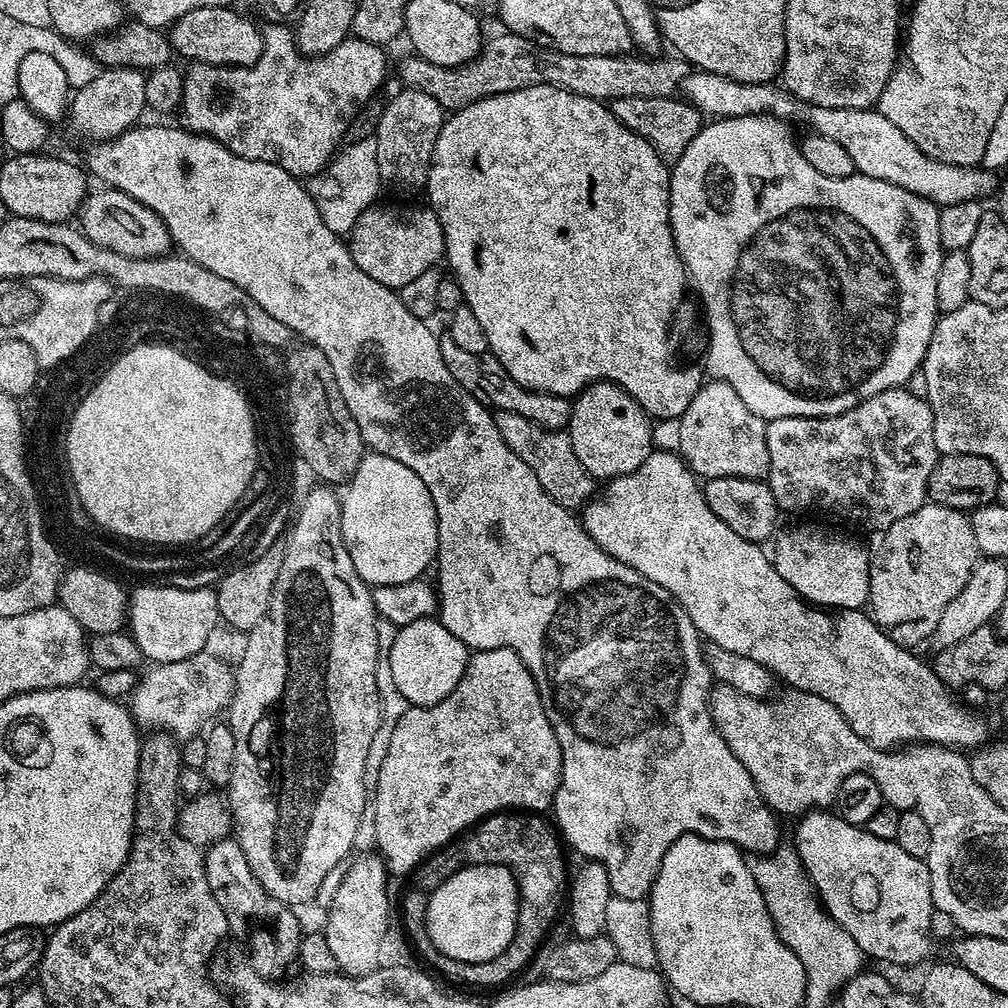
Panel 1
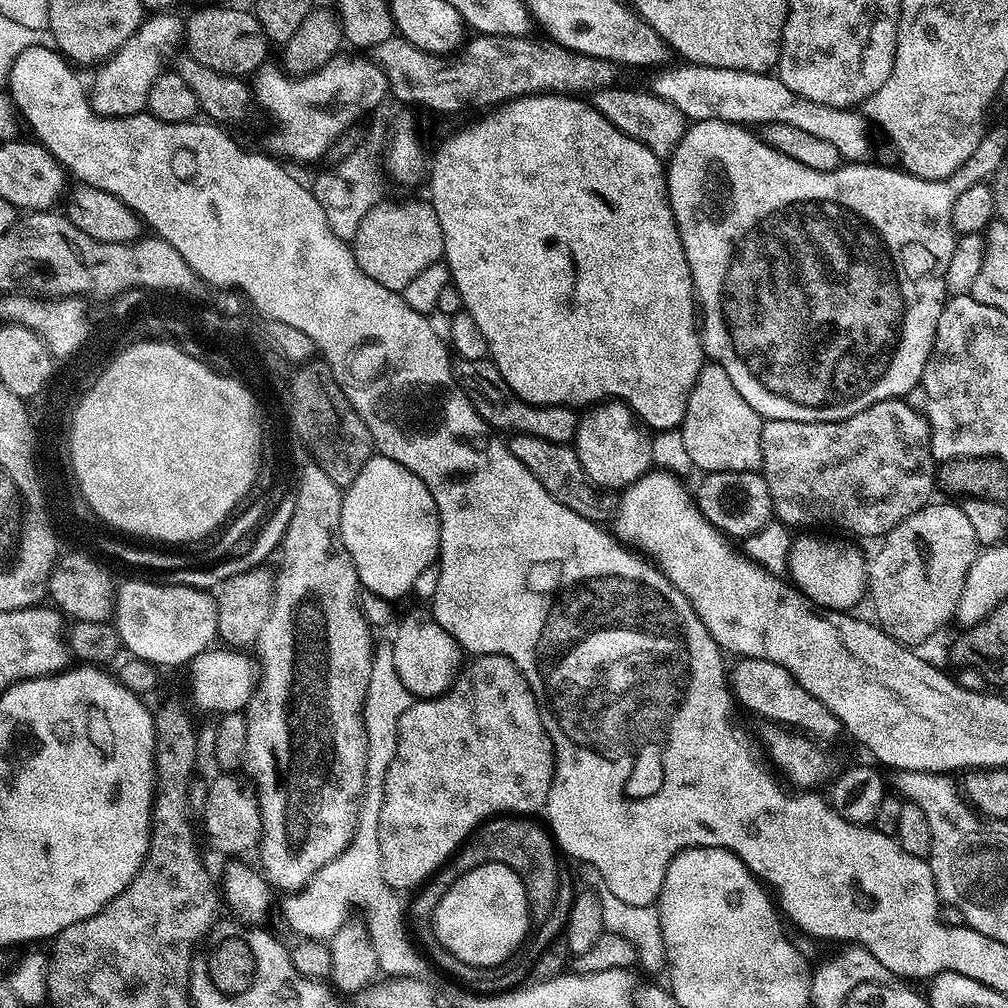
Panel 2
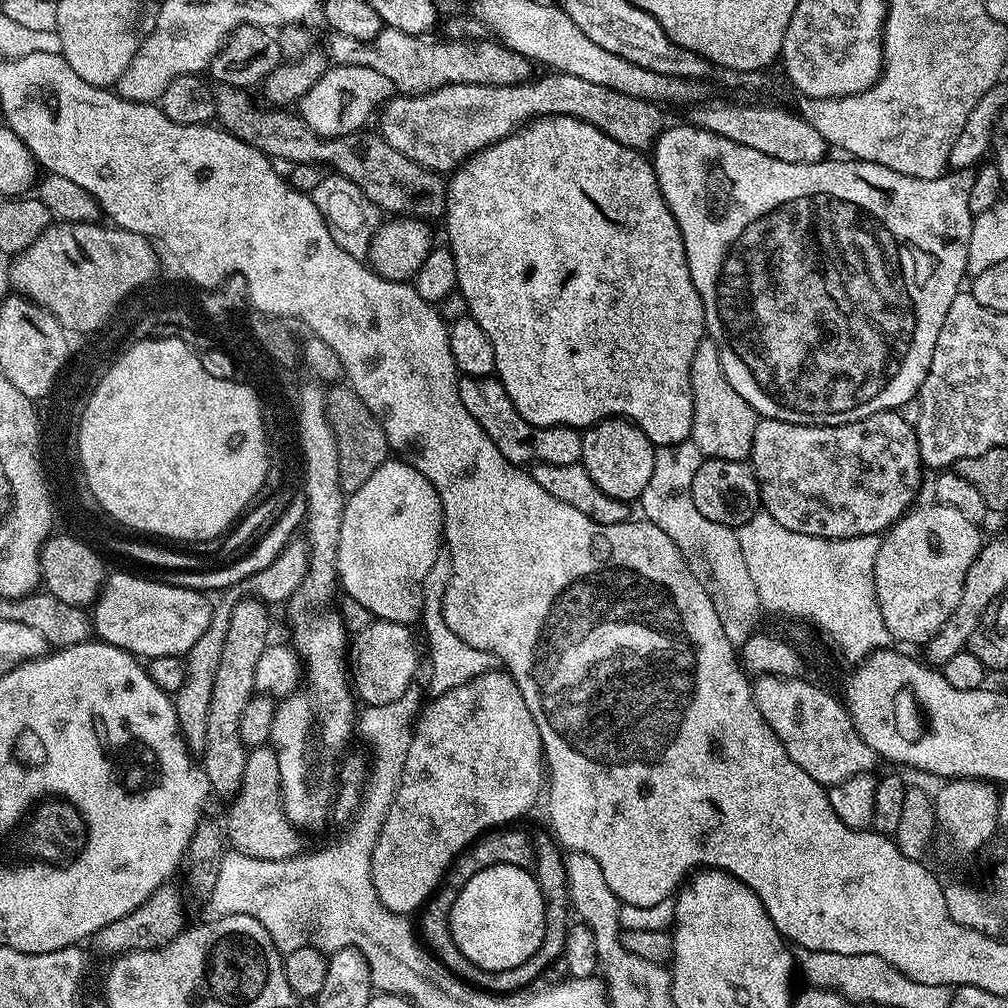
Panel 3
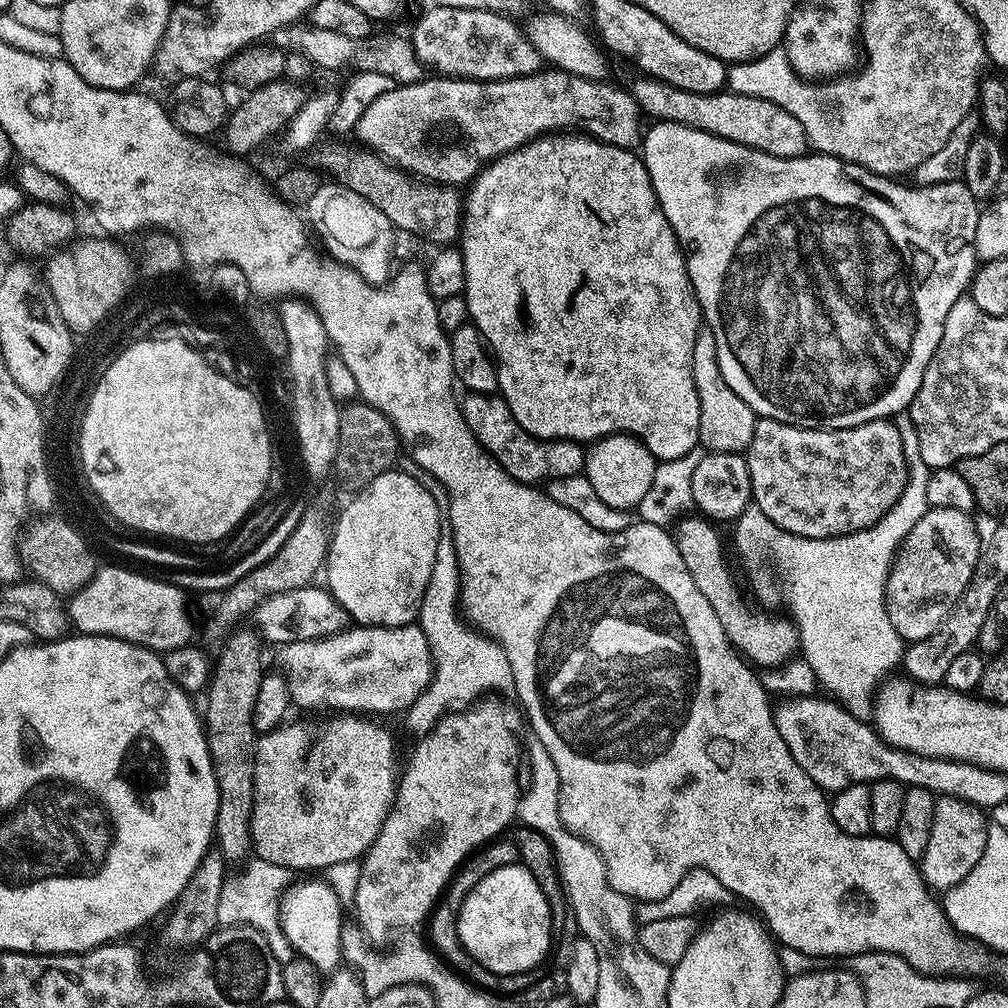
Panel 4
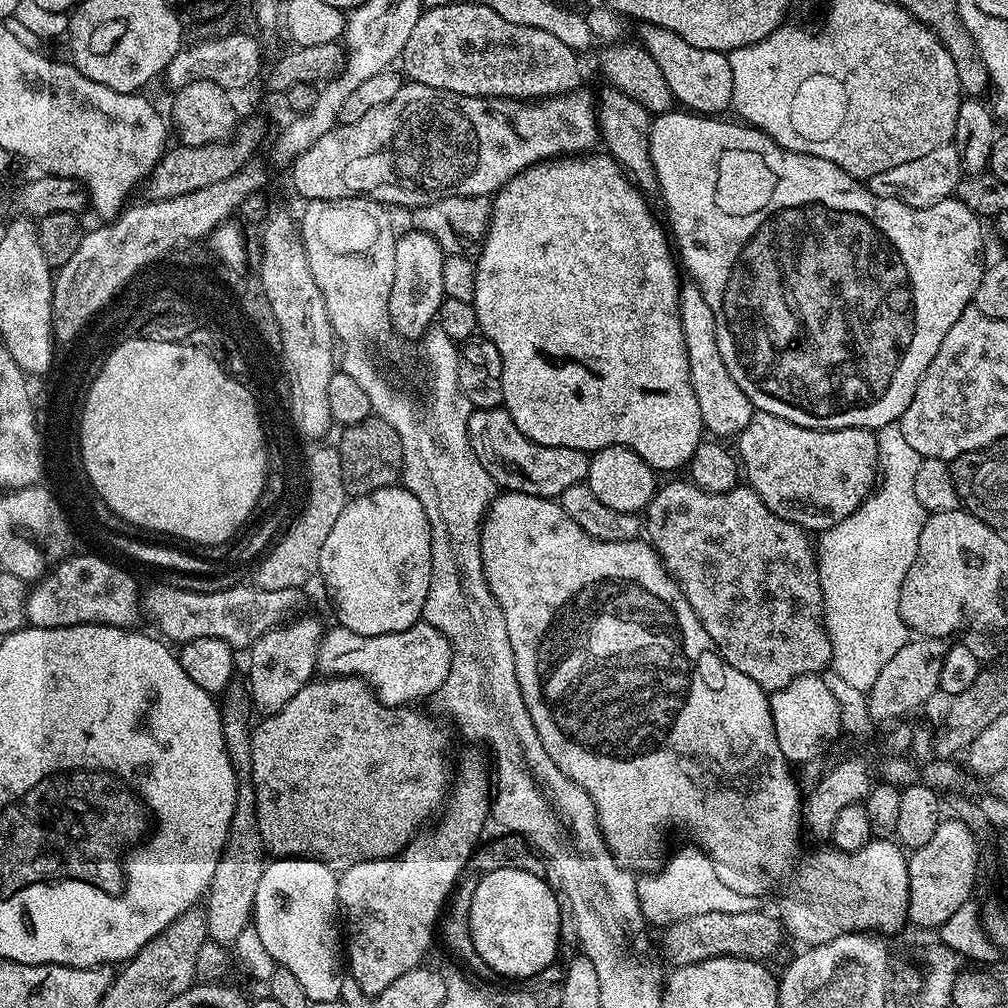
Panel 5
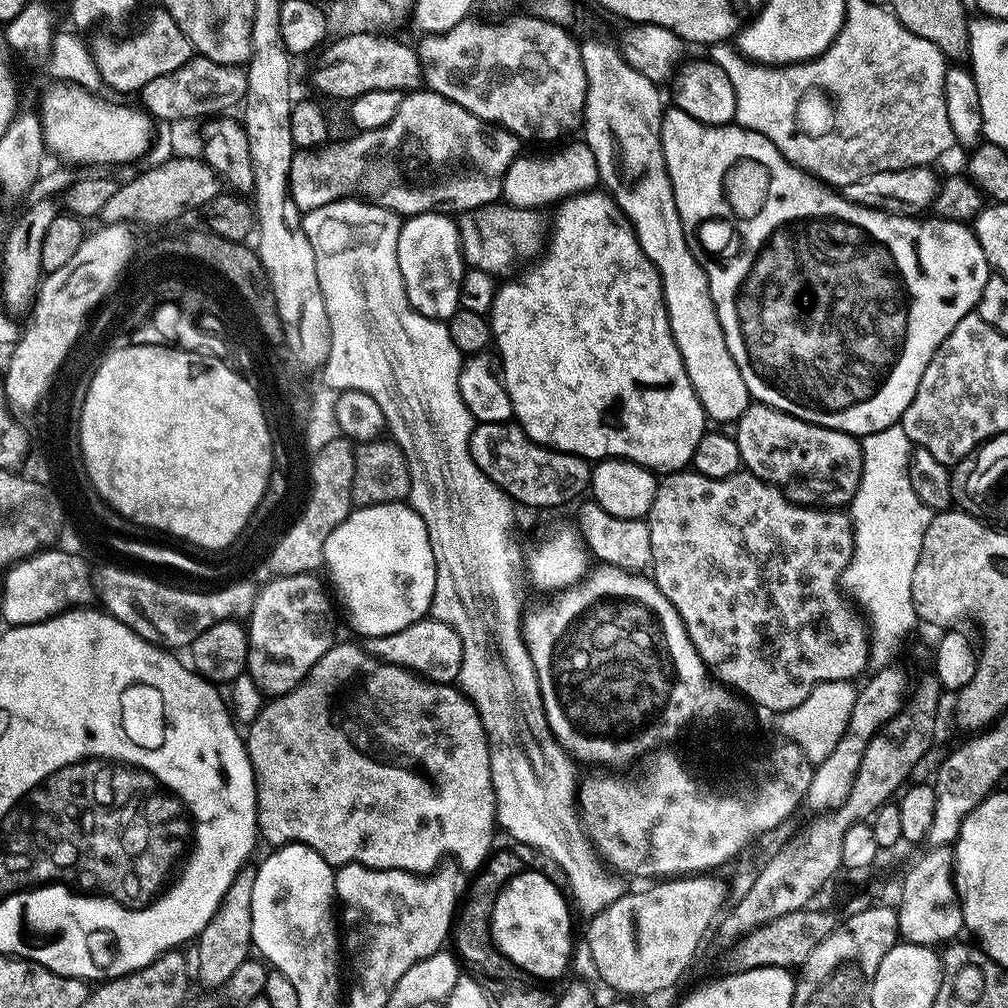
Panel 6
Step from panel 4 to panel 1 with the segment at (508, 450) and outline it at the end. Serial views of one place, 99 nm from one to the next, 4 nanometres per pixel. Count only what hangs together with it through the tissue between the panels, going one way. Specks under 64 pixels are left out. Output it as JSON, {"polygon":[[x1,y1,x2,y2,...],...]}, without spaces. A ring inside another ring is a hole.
{"polygon":[[446,334,440,336,440,349,442,362,446,362,446,370,450,370,454,382,458,382,462,390,469,392,485,408,496,412,522,414,522,418,530,418,530,422,555,432,567,429,572,417,572,400,569,397,523,388,521,384,514,382,514,378,510,378,510,374,506,374,502,362,498,362,498,358,491,352,470,354,467,350,460,349,454,338]]}

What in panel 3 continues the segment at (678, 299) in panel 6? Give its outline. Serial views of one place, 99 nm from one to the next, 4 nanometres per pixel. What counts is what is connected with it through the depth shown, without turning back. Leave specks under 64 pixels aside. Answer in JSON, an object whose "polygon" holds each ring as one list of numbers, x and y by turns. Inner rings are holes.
{"polygon":[[705,338,694,350,694,362,690,362,690,386,694,398,694,418,690,439,697,444,704,458,713,460,747,461,752,455,754,426,758,413,730,386,722,370,722,358,716,349,716,341]]}

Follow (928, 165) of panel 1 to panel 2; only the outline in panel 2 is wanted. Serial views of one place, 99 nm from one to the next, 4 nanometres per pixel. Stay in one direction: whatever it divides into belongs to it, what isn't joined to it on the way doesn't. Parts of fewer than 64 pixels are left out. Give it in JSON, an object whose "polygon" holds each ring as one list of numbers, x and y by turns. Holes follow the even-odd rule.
{"polygon":[[687,62,679,66,681,68,664,66,653,71,650,90,658,98,670,102,670,106,678,106,678,110,689,121,721,120,745,126,787,122,798,130,806,130,825,142,831,142,845,161,860,162,867,157,864,155,868,152,870,124,859,111,810,102,810,98,794,94,794,90,790,90,790,86,786,86,786,82,782,82,776,74,715,68]]}

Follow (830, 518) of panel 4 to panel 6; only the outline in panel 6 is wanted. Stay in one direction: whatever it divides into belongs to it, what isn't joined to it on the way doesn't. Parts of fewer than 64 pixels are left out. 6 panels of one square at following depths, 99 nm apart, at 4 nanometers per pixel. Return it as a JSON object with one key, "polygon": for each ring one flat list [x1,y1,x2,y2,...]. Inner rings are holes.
{"polygon":[[752,402,735,421,734,435,741,465,759,480,779,488,794,504,840,510,851,503,859,488,863,450,861,441,849,432,823,428]]}

